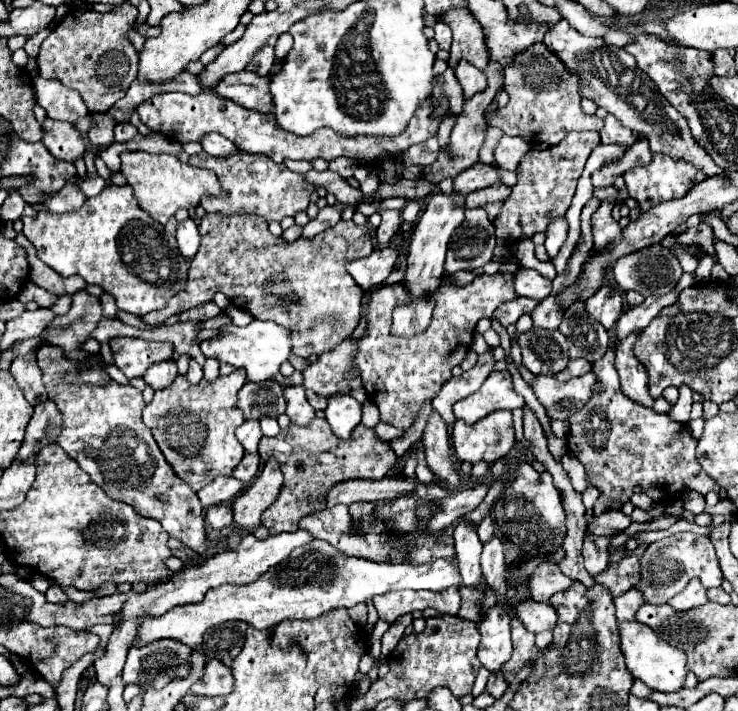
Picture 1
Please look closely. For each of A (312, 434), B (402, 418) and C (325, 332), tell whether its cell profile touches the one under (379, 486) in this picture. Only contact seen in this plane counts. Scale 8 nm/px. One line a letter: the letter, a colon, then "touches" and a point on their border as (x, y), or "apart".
A: touches (348, 480)
B: apart
C: apart

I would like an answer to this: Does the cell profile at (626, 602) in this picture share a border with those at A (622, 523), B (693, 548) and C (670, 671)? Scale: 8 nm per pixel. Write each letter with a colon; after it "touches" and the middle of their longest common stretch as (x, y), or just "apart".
A: apart
B: touches (641, 592)
C: touches (626, 620)

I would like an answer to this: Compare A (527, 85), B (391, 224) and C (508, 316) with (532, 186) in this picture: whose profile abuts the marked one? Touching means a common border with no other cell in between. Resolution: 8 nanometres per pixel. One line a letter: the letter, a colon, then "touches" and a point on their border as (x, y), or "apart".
A: touches (572, 132)
B: apart
C: apart

